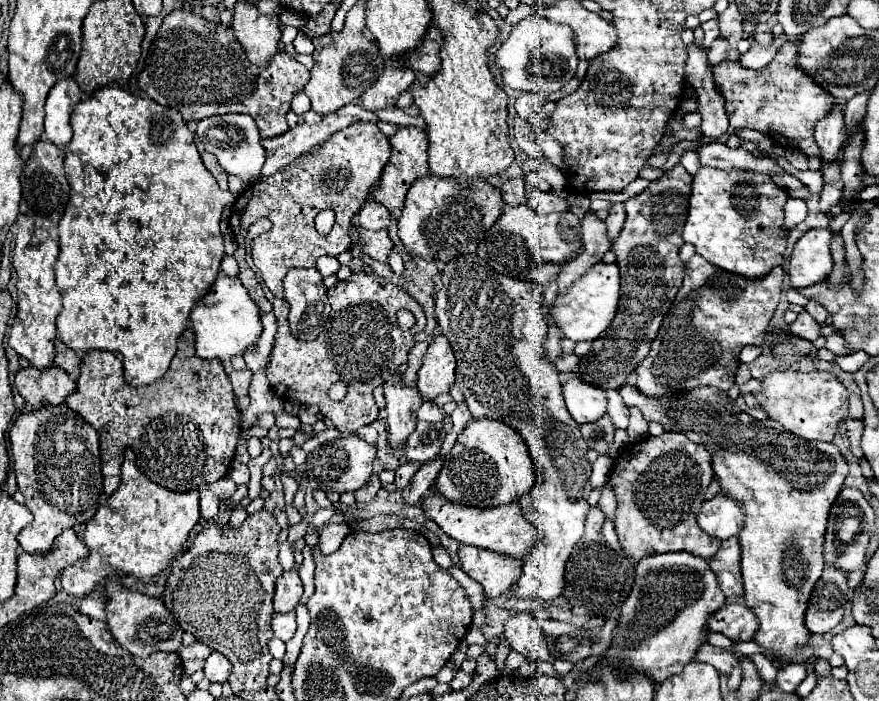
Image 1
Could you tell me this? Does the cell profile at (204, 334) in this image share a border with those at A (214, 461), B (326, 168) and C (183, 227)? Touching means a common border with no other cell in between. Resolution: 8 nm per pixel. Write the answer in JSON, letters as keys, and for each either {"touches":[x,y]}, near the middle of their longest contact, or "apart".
{"A":{"touches":[194,348]},"B":{"touches":[249,294]},"C":{"touches":[200,299]}}

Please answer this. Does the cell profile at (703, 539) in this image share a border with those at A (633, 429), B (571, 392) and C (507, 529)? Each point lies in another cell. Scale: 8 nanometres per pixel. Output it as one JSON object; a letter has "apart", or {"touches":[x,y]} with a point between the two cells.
{"A":{"touches":[640,439]},"B":"apart","C":"apart"}

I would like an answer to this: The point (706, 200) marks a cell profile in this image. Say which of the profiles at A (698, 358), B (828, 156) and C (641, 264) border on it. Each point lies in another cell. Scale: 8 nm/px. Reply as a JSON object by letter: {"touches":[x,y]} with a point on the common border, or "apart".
{"A":{"touches":[735,272]},"B":"apart","C":{"touches":[687,210]}}

